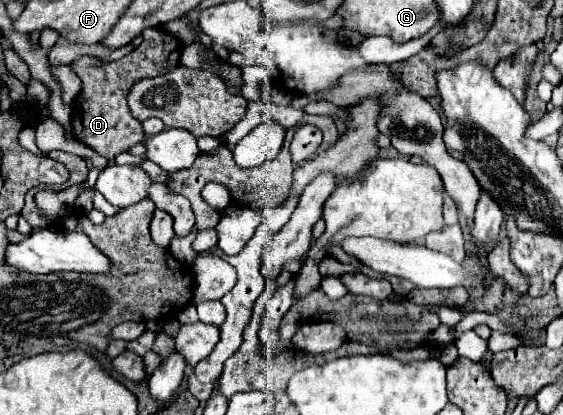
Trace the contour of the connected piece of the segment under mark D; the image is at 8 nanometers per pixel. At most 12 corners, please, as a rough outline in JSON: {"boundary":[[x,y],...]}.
{"boundary":[[161,27],[113,63],[73,61],[83,81],[73,135],[113,161],[143,141],[127,109],[135,81],[177,67]]}

